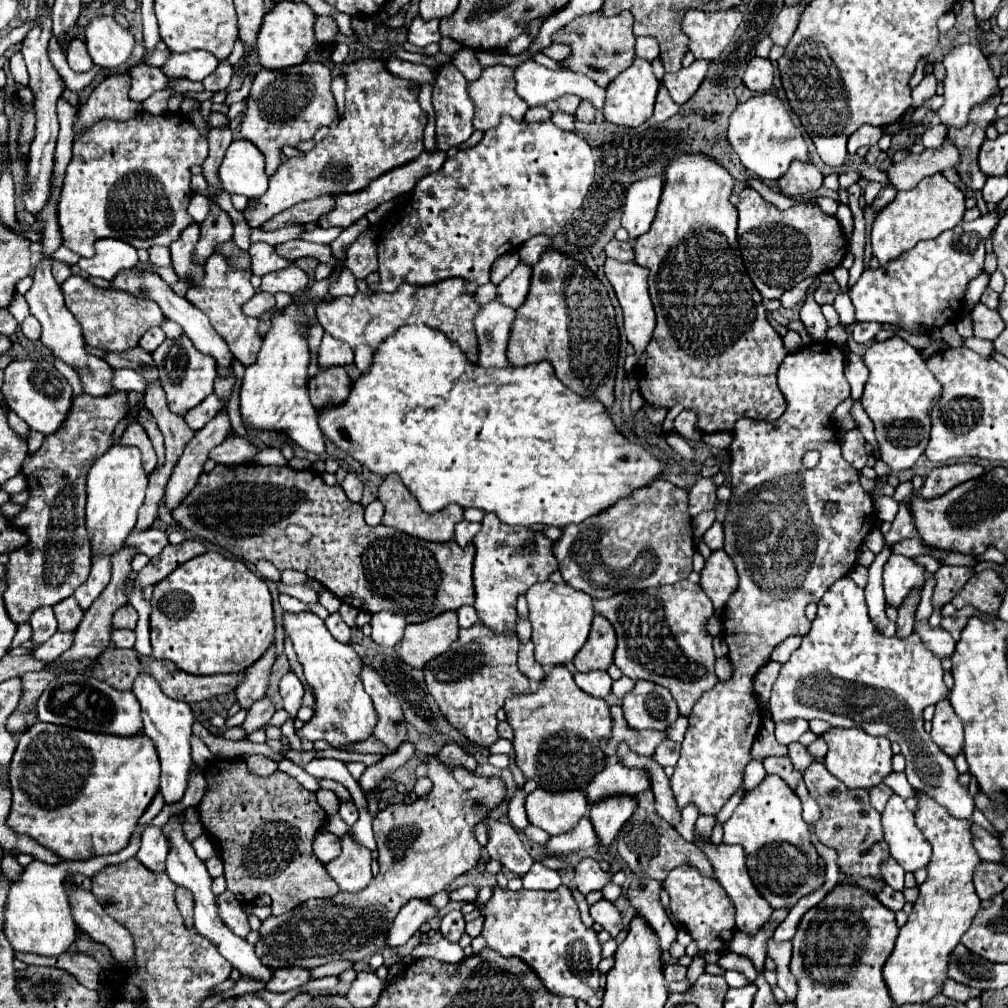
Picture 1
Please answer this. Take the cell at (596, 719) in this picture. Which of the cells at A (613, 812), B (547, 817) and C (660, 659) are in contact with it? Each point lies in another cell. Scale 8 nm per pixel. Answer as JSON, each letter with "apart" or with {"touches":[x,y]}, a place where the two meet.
{"A":"apart","B":{"touches":[560,791]},"C":"apart"}

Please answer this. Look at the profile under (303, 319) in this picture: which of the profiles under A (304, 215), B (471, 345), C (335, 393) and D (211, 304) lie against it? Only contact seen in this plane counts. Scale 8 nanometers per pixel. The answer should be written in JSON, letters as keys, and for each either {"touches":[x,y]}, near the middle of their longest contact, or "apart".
{"A":"apart","B":{"touches":[318,307]},"C":{"touches":[310,397]},"D":{"touches":[257,354]}}

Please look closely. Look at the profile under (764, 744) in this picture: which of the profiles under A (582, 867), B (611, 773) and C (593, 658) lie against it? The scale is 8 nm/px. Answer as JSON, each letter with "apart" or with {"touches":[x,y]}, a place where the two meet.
{"A":"apart","B":"apart","C":"apart"}

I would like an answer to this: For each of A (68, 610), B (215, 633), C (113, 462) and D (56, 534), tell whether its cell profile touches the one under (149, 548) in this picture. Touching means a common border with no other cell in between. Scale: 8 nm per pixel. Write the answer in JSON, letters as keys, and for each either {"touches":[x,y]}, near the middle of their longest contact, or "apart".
{"A":"apart","B":"apart","C":{"touches":[126,536]},"D":"apart"}

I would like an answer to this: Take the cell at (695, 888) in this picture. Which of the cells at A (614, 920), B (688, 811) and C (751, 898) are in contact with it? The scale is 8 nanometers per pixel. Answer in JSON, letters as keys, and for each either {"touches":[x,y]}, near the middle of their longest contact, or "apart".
{"A":"apart","B":"apart","C":{"touches":[728,898]}}

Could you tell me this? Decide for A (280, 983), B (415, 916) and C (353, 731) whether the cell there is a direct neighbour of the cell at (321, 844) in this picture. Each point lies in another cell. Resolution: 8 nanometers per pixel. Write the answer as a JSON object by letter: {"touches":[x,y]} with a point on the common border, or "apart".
{"A":"apart","B":"apart","C":"apart"}

